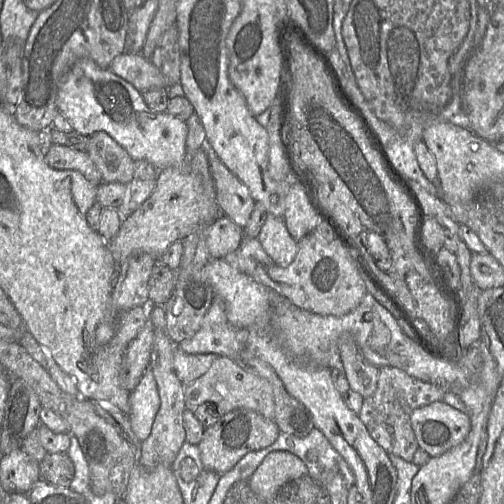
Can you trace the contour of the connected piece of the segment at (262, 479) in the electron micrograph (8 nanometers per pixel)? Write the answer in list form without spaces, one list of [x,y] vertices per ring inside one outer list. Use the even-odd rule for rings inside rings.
[[[288,451],[269,453],[248,480],[251,490],[261,498],[270,499],[288,482],[308,475],[307,466]]]

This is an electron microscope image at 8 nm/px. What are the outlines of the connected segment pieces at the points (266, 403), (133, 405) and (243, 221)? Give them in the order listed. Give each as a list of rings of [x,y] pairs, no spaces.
[[[219,355],[209,370],[185,387],[185,406],[195,412],[204,403],[214,403],[220,416],[235,410],[248,409],[267,419],[275,417],[275,403],[271,384],[264,378],[241,368],[234,359]]]
[[[147,367],[139,384],[130,394],[128,419],[140,442],[151,433],[160,408],[160,397],[152,370]]]
[[[205,146],[210,171],[216,190],[216,201],[224,216],[241,227],[245,227],[254,211],[256,202],[249,189],[232,175],[216,152]]]

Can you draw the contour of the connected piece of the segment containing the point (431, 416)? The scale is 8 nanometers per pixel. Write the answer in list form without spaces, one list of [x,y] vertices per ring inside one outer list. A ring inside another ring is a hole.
[[[443,401],[415,409],[411,425],[419,448],[430,457],[444,454],[460,444],[469,434],[469,416]]]

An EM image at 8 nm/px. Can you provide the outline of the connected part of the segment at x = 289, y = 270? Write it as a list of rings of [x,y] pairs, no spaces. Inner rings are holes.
[[[306,235],[298,241],[298,252],[288,267],[263,265],[245,256],[240,248],[223,259],[256,282],[288,299],[296,307],[321,316],[344,316],[353,311],[368,293],[365,282],[352,259],[335,239],[321,241],[319,236]]]

